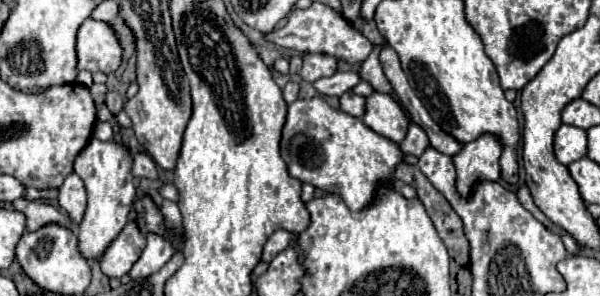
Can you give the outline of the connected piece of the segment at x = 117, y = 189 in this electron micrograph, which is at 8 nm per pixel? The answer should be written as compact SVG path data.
M90 139L88 145L78 153L74 163L74 173L84 181L88 191L88 209L80 223L78 231L78 249L84 259L100 261L108 245L118 237L118 233L126 227L132 201L136 197L136 185L132 175L132 155L126 145L116 141L98 141Z

